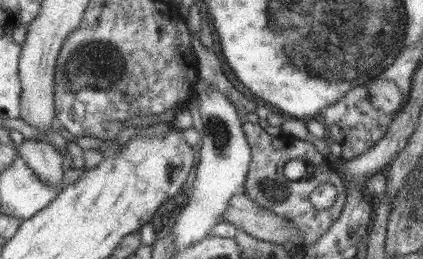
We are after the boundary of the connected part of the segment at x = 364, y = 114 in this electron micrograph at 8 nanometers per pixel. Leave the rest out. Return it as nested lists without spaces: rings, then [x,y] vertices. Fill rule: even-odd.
[[[367,86],[351,87],[345,96],[337,102],[326,106],[323,110],[323,119],[332,140],[338,142],[341,147],[340,156],[344,158],[359,156],[363,151],[371,148],[386,132],[391,120],[395,116],[394,112],[383,112],[375,110],[369,102],[369,92]]]

